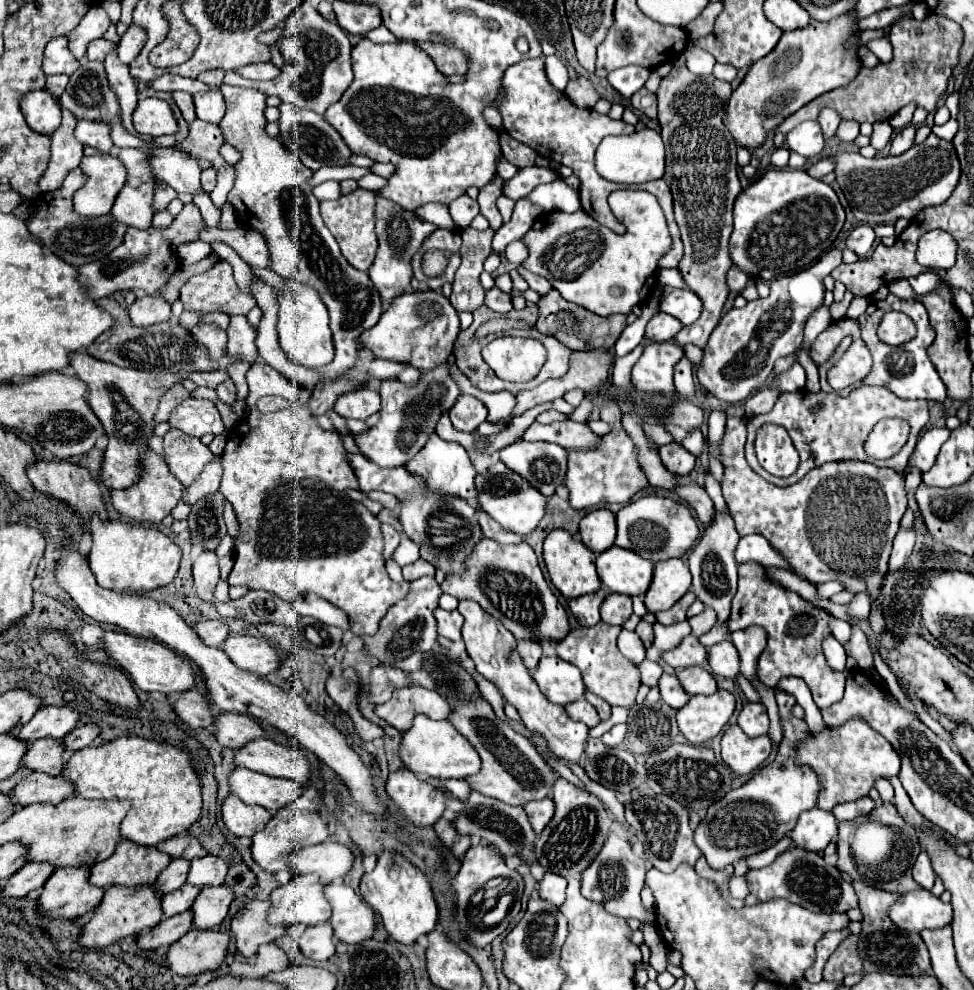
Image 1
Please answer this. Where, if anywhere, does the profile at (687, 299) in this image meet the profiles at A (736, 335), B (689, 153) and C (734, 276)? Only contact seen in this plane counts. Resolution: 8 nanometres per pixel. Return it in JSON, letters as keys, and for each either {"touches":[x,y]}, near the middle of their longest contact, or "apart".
{"A":"apart","B":{"touches":[701,309]},"C":"apart"}

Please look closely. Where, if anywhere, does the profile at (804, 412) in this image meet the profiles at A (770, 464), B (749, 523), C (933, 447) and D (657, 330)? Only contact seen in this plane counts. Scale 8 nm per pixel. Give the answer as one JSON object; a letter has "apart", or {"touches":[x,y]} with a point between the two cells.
{"A":{"touches":[793,446]},"B":{"touches":[811,469]},"C":{"touches":[914,447]},"D":"apart"}

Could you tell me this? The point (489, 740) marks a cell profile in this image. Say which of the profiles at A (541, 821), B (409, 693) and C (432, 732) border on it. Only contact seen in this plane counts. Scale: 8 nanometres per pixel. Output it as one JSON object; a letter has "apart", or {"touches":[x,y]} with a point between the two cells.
{"A":{"touches":[537,799]},"B":{"touches":[449,708]},"C":{"touches":[469,744]}}

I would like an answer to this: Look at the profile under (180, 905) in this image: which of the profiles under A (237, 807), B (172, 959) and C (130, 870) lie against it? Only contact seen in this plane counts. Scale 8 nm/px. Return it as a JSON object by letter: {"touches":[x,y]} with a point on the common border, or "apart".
{"A":"apart","B":"apart","C":"apart"}

